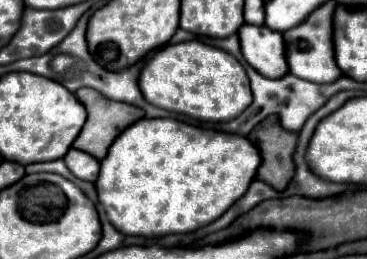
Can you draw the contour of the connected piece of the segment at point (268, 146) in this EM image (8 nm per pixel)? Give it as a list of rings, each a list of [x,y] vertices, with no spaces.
[[[268,116],[248,134],[248,140],[256,144],[262,158],[256,178],[282,192],[294,174],[292,152],[296,148],[298,134],[284,130],[276,116]]]

